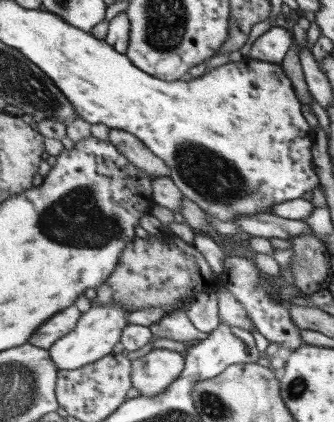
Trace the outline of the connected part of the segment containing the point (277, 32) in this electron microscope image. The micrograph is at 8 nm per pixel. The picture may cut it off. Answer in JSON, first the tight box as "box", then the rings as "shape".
{"box":[248,27,296,63],"shape":[[[271,27],[253,41],[248,59],[281,63],[293,43],[295,44],[296,41],[291,31],[287,32],[283,28]]]}

